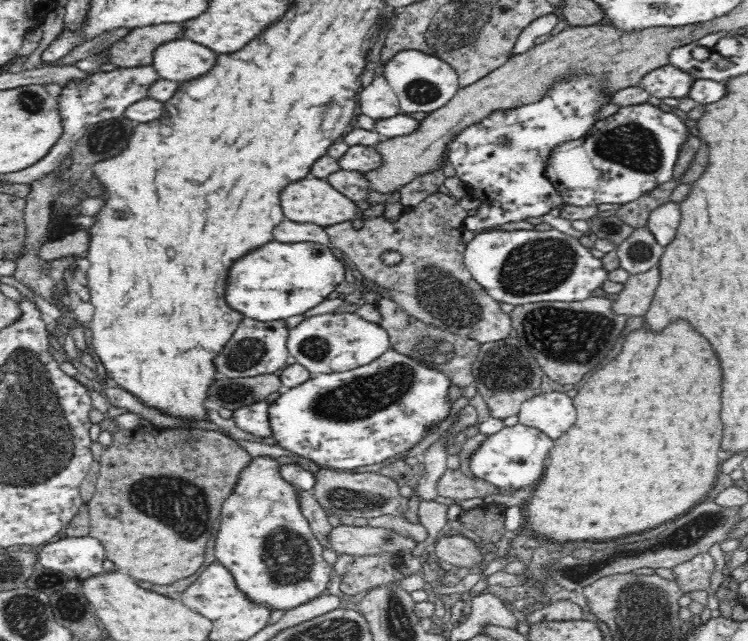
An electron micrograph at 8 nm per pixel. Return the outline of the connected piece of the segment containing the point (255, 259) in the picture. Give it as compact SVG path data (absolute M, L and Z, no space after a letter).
M276 239L262 248L256 248L248 252L242 260L234 262L230 268L230 274L226 278L226 304L243 314L246 318L253 318L260 322L270 320L286 320L291 316L304 314L310 308L324 302L330 292L334 292L336 286L344 282L344 265L334 256L330 245L317 242L276 242Z

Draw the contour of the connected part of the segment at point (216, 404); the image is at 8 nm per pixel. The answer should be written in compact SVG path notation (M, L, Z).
M277 373L242 378L218 377L209 386L206 402L208 408L227 408L235 411L264 399L272 392L282 391Z

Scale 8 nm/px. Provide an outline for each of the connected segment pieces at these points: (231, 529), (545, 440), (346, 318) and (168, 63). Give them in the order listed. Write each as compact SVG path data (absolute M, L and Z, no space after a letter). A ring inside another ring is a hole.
M258 457L243 469L232 495L222 504L220 528L215 542L216 562L232 573L236 586L248 600L270 611L288 611L322 596L327 587L332 587L334 571L324 561L323 546L315 538L308 519L300 511L298 492L301 490L280 477L280 466L276 458Z
M524 424L502 428L500 432L488 436L470 458L470 471L476 478L489 482L504 495L511 495L524 489L533 492L536 482L541 480L550 448L554 441L544 432Z
M327 313L306 317L289 330L286 341L289 355L313 376L346 372L370 364L391 348L389 334L378 323L366 321L357 313Z
M186 38L161 44L153 52L151 65L160 79L182 82L192 80L211 70L217 53Z

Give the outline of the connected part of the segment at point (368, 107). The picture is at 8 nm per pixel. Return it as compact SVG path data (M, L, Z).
M376 69L373 79L370 86L366 86L360 94L357 94L361 114L378 120L401 113L399 99L392 91L385 75Z

